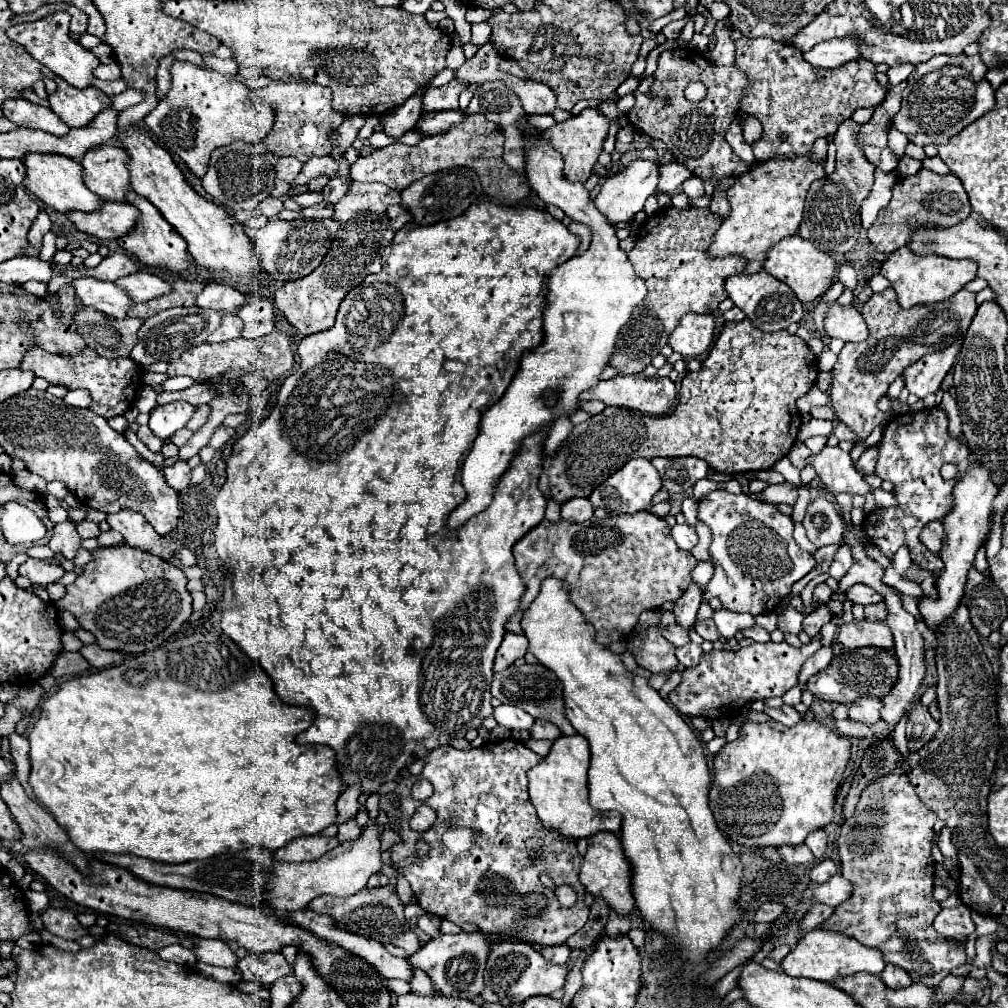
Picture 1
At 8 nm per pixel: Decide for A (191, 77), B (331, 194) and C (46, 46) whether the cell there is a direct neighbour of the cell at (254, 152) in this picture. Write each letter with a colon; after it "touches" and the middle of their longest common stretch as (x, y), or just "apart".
A: touches (222, 146)
B: apart
C: apart

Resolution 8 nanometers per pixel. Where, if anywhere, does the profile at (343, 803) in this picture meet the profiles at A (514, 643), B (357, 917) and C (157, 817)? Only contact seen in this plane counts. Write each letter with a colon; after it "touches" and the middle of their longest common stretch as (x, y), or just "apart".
A: apart
B: apart
C: touches (335, 805)

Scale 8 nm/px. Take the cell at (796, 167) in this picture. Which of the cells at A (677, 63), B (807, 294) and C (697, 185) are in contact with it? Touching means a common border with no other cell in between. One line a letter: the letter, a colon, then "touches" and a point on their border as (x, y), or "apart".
A: touches (729, 204)
B: touches (775, 244)
C: apart

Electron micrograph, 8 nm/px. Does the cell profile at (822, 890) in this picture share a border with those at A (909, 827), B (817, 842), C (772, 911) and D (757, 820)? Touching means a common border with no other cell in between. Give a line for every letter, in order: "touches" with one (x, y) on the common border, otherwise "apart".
A: touches (851, 891)
B: apart
C: apart
D: apart

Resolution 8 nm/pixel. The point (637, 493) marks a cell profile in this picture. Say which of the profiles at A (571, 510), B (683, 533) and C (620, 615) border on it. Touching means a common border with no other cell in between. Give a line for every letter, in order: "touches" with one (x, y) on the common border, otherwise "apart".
A: touches (591, 502)
B: apart
C: touches (628, 513)

